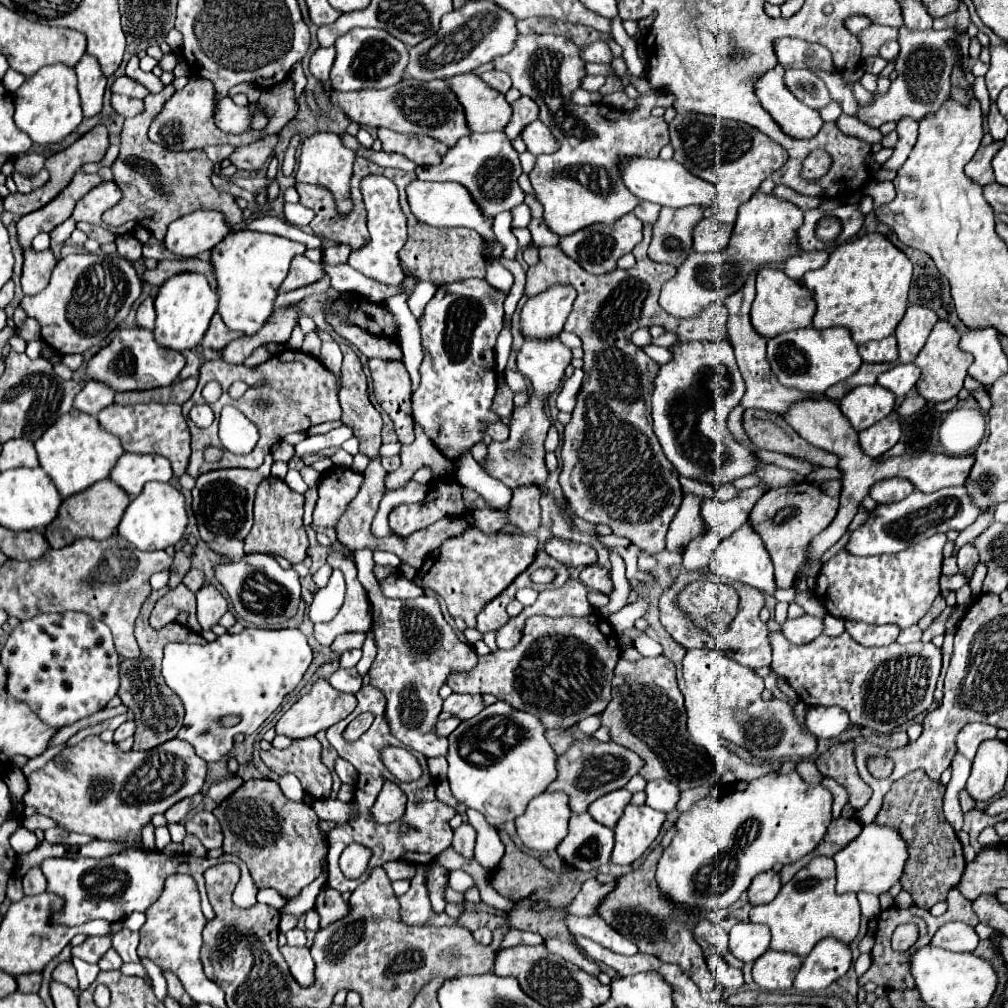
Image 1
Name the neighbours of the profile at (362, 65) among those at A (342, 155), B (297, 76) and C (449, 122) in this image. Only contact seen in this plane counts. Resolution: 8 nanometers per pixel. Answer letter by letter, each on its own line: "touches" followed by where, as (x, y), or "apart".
A: apart
B: apart
C: touches (366, 88)

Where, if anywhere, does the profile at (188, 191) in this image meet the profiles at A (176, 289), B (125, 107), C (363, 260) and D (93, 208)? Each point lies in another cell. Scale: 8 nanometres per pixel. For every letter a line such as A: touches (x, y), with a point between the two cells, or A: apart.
A: apart
B: touches (137, 114)
C: apart
D: touches (114, 205)

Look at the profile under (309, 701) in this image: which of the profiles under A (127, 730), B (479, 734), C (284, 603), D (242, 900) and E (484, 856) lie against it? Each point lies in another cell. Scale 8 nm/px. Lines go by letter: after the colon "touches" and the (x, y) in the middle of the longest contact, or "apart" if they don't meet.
A: apart
B: apart
C: apart
D: apart
E: apart

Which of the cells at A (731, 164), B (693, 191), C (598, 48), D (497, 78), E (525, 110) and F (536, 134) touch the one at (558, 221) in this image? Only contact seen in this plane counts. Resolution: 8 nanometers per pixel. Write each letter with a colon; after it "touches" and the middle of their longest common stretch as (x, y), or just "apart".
A: touches (669, 134)
B: touches (622, 179)
C: touches (580, 57)
D: touches (507, 73)
E: touches (534, 102)
F: touches (552, 134)

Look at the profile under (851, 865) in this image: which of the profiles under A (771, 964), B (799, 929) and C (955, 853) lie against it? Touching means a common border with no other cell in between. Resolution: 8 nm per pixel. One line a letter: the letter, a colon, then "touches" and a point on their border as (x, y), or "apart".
A: apart
B: touches (835, 880)
C: touches (902, 840)

